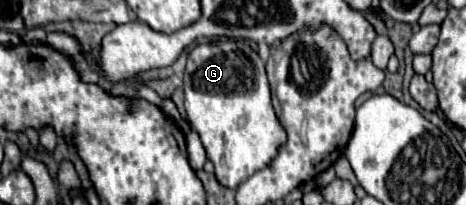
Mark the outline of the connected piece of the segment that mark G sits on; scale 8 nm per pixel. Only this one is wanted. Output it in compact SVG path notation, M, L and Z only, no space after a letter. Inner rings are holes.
M211 41L197 45L185 69L185 109L199 133L221 185L237 187L273 161L285 143L285 131L273 111L271 91L261 57L243 41Z

